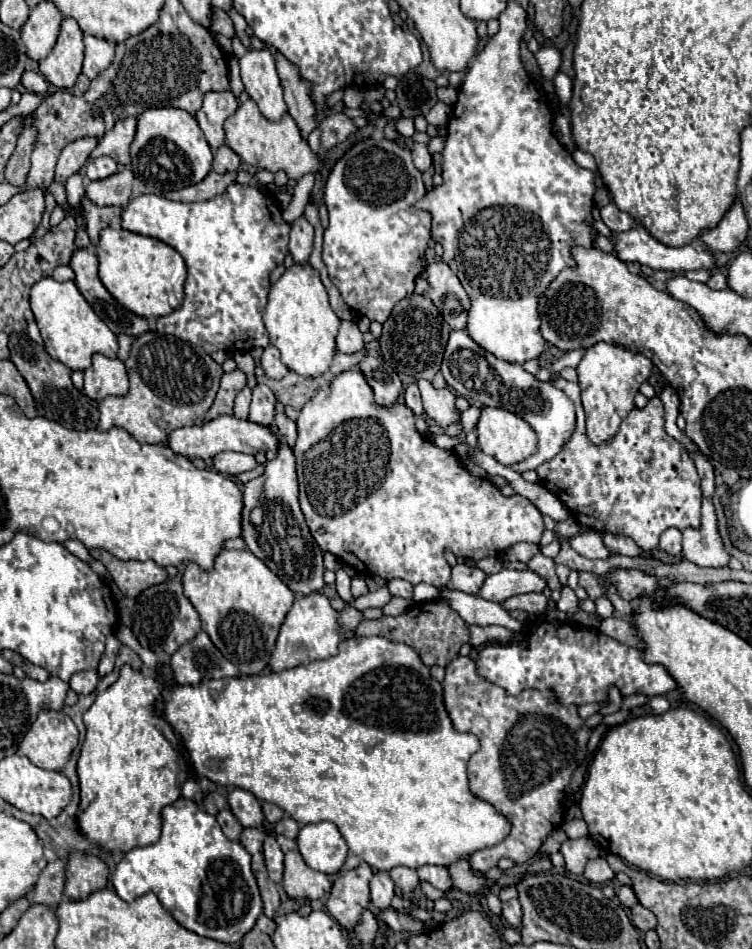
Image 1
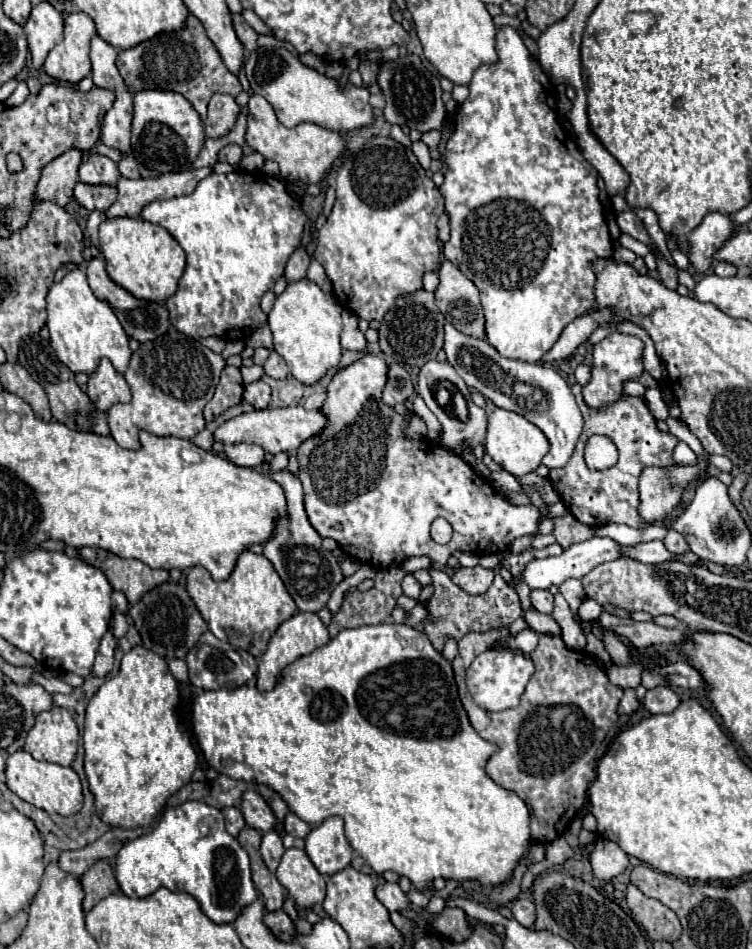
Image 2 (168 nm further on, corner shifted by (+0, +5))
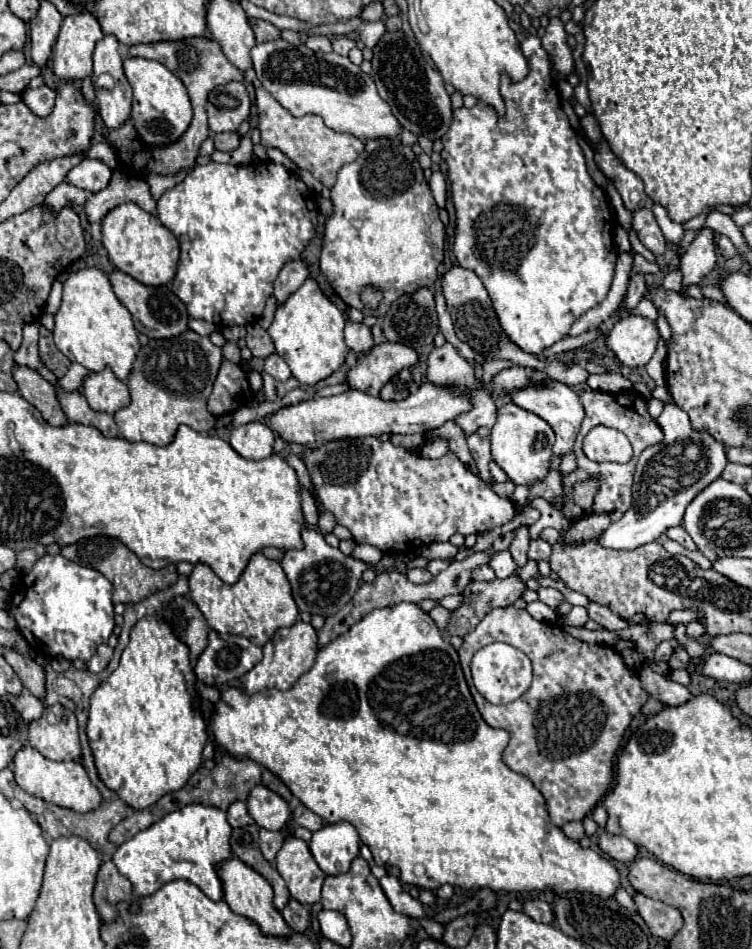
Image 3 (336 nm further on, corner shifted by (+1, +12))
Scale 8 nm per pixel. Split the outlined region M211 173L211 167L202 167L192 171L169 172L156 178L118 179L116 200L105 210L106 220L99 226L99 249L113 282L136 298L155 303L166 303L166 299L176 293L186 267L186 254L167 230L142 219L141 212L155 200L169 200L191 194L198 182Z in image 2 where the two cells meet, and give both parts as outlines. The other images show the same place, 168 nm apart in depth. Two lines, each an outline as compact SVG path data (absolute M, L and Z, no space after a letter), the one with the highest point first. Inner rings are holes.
M202 167L192 171L169 172L168 174L159 175L156 178L138 177L137 179L120 177L116 185L117 197L114 203L105 210L106 219L117 217L139 218L141 212L147 204L155 200L169 200L178 196L191 194L198 182L206 178L208 174L213 173L211 167Z
M142 217L106 219L99 226L99 249L113 282L138 299L166 303L178 288L186 267L186 254L167 230Z

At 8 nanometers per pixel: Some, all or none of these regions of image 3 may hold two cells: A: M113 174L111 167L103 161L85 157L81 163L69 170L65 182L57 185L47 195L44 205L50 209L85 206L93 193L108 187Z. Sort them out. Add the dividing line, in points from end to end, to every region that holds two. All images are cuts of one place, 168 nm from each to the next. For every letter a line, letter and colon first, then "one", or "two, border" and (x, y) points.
A: two, border (65, 182), (70, 182), (80, 188), (86, 188), (92, 193)

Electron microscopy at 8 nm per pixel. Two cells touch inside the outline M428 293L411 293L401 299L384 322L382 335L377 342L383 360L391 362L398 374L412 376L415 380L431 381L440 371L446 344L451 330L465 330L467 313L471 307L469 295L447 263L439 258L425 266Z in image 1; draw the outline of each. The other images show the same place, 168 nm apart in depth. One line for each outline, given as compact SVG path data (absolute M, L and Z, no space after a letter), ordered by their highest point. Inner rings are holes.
M439 258L425 266L428 293L451 330L465 330L471 307L469 295L447 263Z
M411 293L401 299L390 312L384 322L382 335L377 342L378 351L383 360L391 362L398 374L412 376L415 380L427 379L431 381L440 371L446 344L450 338L451 328L440 315L430 298L425 295Z

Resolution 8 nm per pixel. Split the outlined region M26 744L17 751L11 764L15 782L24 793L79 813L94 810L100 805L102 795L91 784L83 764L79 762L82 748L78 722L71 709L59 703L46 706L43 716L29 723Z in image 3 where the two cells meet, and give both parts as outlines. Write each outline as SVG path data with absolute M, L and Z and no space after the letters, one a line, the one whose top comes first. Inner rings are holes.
M59 703L46 706L43 716L29 723L26 744L49 760L79 761L82 748L73 711Z
M23 746L14 755L11 768L14 779L24 793L34 795L59 807L72 809L79 813L94 810L102 802L102 795L98 789L91 784L89 776L78 760L68 762L57 762L43 757L39 751L30 746Z

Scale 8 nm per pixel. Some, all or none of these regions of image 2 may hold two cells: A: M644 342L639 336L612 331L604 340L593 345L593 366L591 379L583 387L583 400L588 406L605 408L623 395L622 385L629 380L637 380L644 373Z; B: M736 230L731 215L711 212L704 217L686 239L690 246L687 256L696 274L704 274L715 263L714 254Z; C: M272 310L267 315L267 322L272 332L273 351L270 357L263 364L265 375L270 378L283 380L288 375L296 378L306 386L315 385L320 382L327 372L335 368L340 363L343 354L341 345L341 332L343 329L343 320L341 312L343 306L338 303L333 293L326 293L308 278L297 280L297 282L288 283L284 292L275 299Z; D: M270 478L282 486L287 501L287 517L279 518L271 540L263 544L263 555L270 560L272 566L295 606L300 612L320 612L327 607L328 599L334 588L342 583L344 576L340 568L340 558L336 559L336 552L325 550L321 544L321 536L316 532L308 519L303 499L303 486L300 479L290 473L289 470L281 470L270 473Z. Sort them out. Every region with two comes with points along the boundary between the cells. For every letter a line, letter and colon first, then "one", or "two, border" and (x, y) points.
A: one
B: one
C: two, border (273, 351), (283, 359), (289, 374)
D: one

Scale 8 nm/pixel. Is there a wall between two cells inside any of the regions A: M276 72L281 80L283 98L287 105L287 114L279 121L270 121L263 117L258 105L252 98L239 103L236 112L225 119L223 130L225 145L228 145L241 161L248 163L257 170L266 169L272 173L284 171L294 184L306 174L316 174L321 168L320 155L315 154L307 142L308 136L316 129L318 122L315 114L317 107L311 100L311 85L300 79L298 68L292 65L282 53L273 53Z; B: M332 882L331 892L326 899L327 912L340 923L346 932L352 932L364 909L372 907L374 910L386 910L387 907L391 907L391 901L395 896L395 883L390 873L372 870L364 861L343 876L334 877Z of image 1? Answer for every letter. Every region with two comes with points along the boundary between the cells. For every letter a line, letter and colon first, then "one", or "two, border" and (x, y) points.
A: two, border (287, 114), (296, 124), (299, 134), (306, 140)
B: two, border (373, 870), (368, 884), (370, 906)

